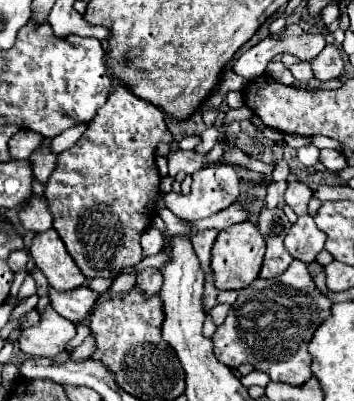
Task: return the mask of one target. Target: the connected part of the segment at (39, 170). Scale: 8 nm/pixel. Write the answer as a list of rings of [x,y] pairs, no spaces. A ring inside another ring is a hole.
[[[42,144],[40,148],[36,148],[36,150],[28,156],[28,162],[32,164],[34,176],[36,176],[42,184],[46,184],[48,176],[54,172],[54,168],[56,168],[56,164],[58,164],[58,154],[54,154],[48,144]]]

